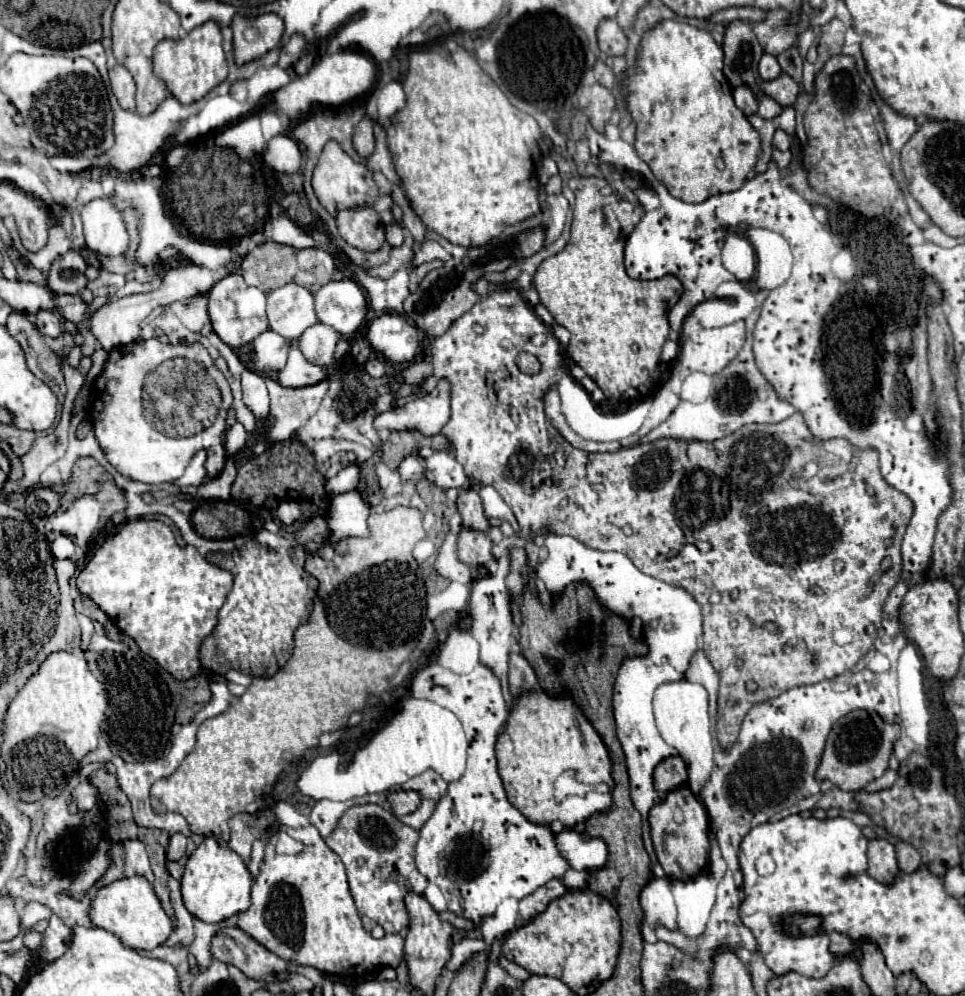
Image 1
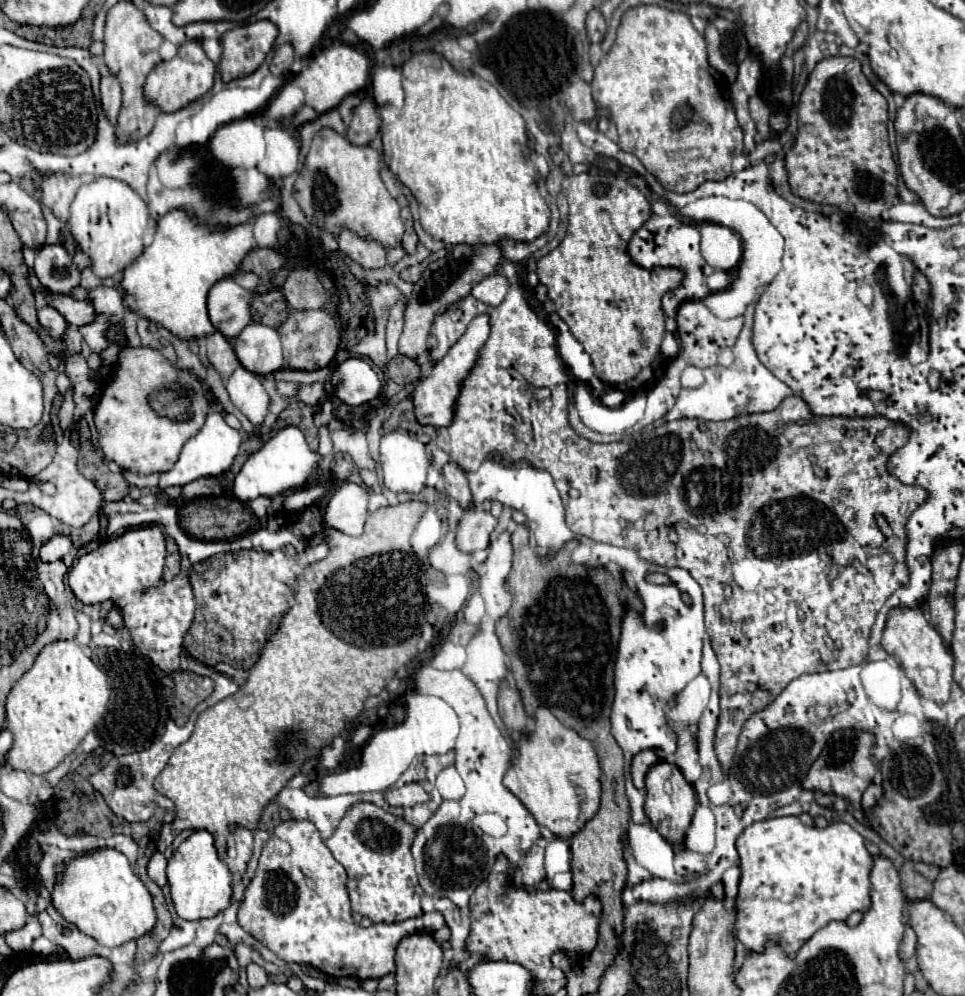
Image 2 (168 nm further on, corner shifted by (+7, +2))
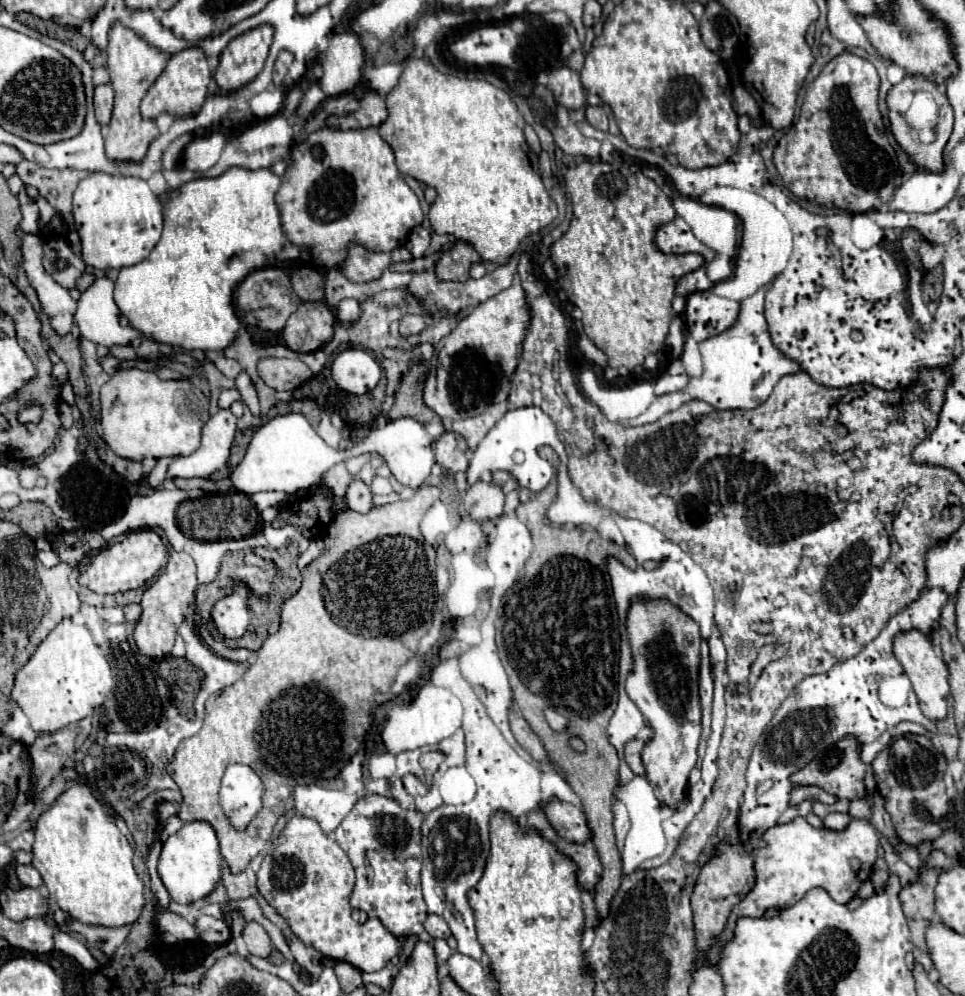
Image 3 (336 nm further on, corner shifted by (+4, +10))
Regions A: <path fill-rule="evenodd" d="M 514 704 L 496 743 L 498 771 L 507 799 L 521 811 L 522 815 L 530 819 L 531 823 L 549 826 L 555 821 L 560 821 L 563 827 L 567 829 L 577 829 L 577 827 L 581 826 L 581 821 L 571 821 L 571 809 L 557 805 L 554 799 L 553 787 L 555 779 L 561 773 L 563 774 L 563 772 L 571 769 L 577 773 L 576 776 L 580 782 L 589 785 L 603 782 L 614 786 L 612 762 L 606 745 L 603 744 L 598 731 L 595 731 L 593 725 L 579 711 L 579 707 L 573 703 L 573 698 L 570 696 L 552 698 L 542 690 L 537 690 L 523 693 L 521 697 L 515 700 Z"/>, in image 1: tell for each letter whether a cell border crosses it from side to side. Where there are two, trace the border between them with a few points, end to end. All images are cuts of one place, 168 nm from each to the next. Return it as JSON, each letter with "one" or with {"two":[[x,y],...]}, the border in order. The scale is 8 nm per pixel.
{"A":"one"}

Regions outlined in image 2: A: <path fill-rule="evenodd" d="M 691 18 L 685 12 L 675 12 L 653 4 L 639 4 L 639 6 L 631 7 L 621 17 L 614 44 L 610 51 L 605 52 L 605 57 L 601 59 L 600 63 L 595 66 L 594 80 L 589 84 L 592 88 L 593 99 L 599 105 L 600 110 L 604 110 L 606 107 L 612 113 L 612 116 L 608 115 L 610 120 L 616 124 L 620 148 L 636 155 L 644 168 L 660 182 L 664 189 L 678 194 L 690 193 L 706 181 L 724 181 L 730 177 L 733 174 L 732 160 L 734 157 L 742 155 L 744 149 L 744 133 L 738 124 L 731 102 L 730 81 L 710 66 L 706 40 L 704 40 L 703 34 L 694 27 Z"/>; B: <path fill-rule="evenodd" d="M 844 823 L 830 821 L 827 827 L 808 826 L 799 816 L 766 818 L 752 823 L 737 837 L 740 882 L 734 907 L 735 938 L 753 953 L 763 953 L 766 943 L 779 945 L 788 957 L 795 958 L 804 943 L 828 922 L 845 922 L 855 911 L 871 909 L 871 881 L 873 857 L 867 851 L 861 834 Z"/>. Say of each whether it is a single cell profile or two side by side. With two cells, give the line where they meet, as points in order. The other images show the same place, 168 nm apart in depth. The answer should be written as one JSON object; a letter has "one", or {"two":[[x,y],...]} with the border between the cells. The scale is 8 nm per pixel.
{"A":"one","B":"one"}

